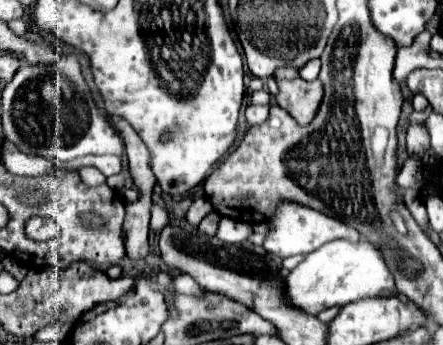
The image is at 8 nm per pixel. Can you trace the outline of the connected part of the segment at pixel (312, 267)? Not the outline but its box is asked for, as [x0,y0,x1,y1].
[286,238,398,314]

